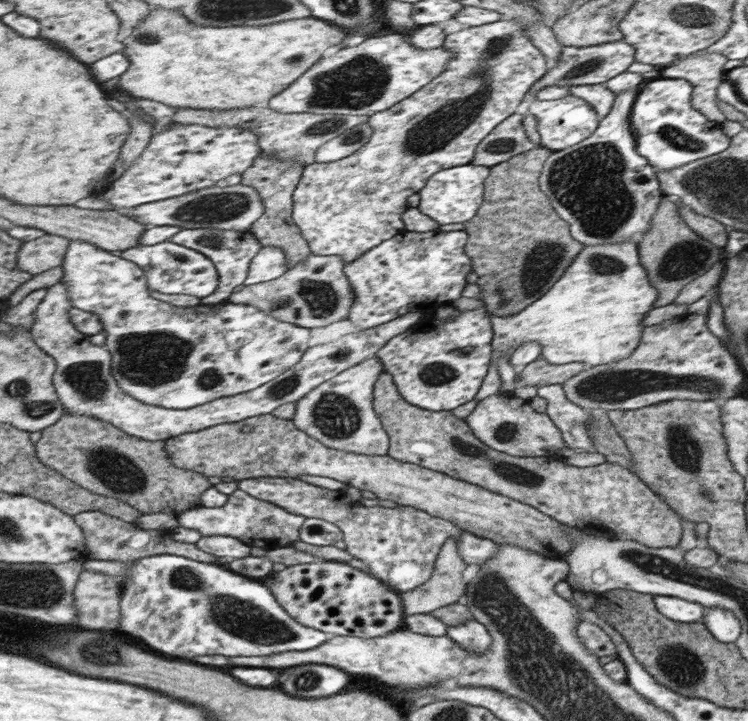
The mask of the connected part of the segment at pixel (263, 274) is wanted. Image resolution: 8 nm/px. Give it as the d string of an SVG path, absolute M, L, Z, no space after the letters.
M272 246L263 247L261 254L254 260L251 273L245 285L265 283L284 276L289 270L286 250Z

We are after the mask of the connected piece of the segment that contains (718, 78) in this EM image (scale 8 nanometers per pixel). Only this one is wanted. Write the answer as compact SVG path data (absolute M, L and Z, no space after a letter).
M716 52L714 54L705 53L661 68L659 76L690 80L690 84L698 88L698 96L692 98L694 108L705 113L710 120L724 124L726 116L718 106L716 88L725 78L724 64L727 60L726 56L716 54Z

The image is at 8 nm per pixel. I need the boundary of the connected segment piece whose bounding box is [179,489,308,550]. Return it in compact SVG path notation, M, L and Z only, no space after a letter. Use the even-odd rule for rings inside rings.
M237 490L230 495L226 506L194 508L184 512L180 517L182 527L202 530L206 536L235 536L252 546L262 546L264 549L277 549L288 547L301 539L302 527L306 524L307 516L290 512L282 508L282 505L271 503L267 500L260 500L245 490ZM252 534L252 536L250 536Z

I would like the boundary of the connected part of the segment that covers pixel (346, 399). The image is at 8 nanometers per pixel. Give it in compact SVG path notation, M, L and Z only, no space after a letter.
M374 356L327 380L298 402L297 426L330 448L365 455L388 455L389 435L373 408L373 388L385 365Z

